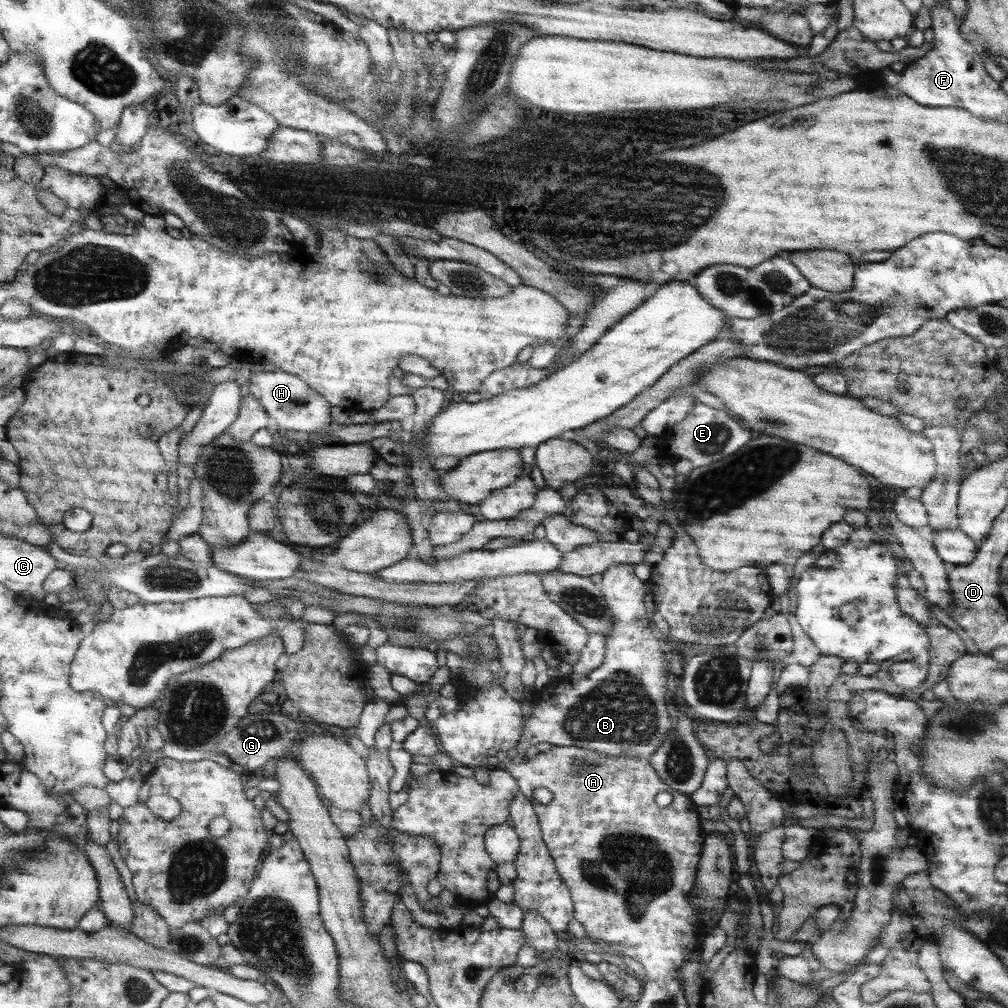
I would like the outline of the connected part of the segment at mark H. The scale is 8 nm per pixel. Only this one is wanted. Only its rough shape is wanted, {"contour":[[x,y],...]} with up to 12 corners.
{"contour":[[254,374],[249,394],[283,431],[327,429],[332,405],[301,377]]}

